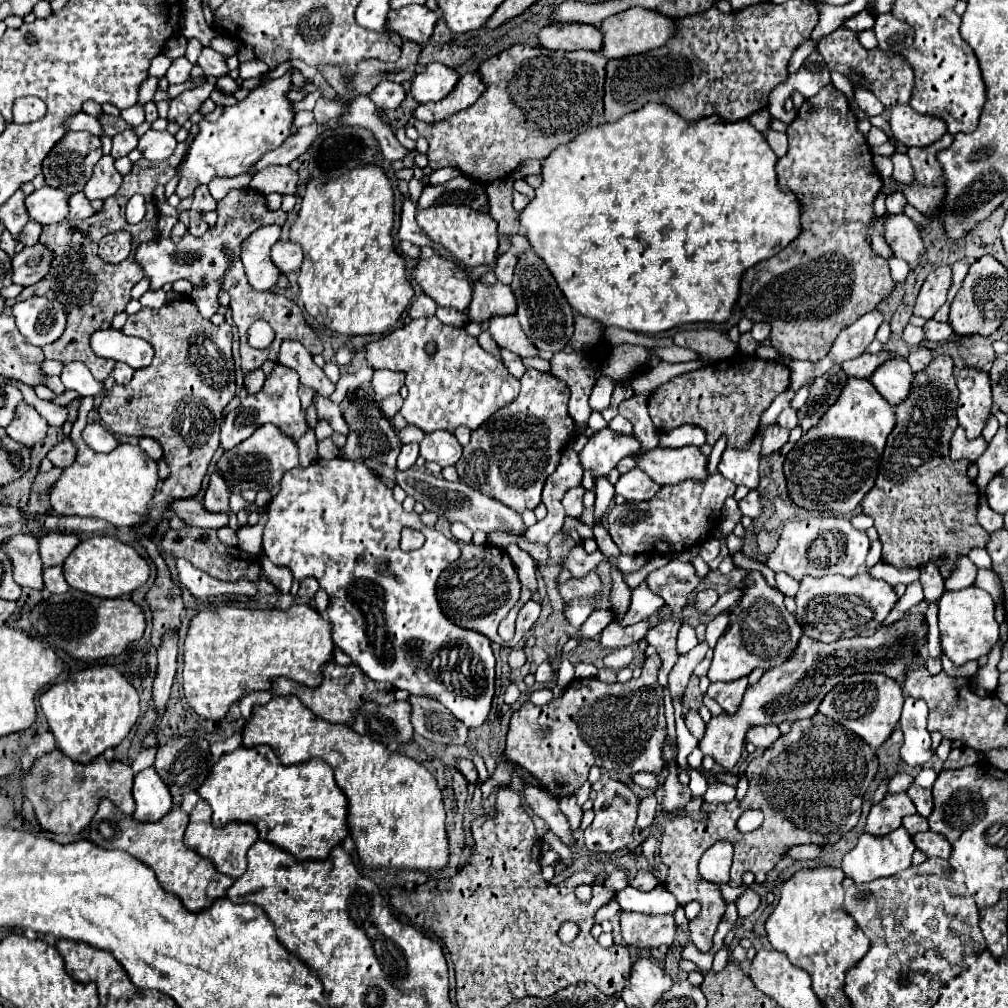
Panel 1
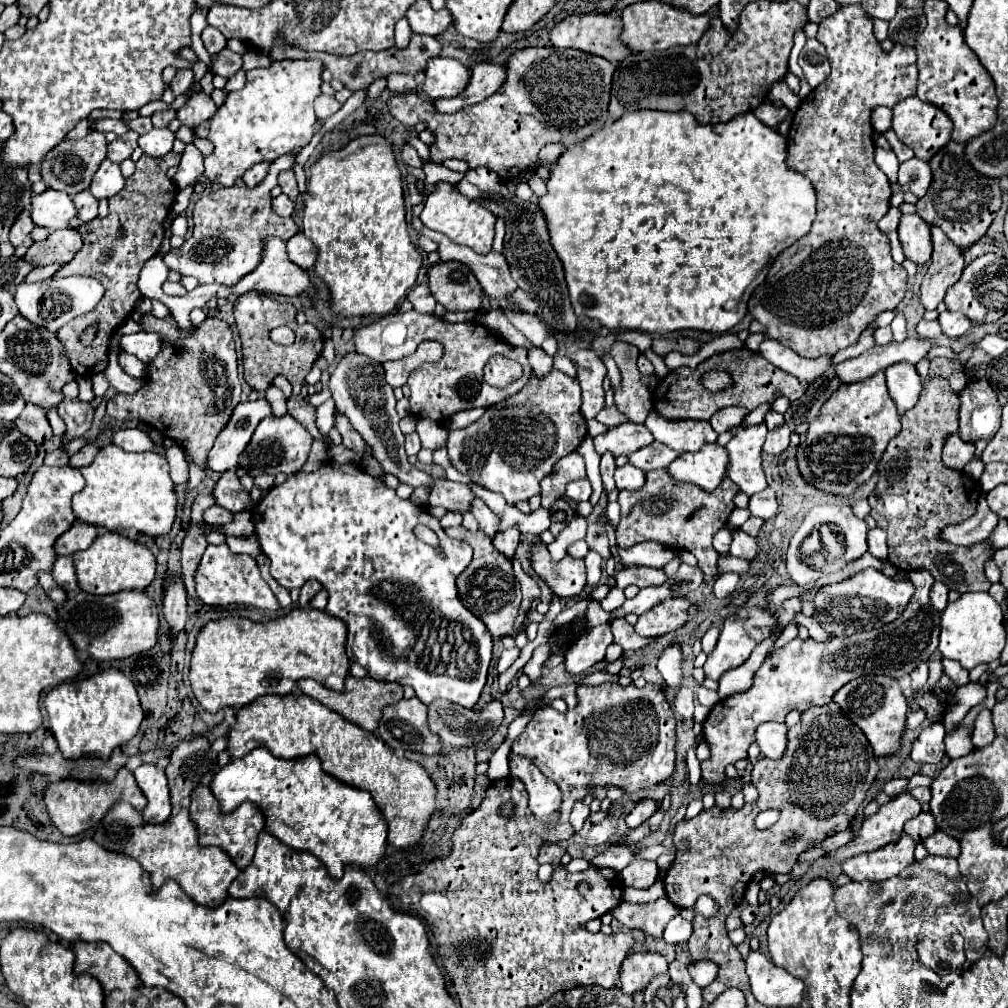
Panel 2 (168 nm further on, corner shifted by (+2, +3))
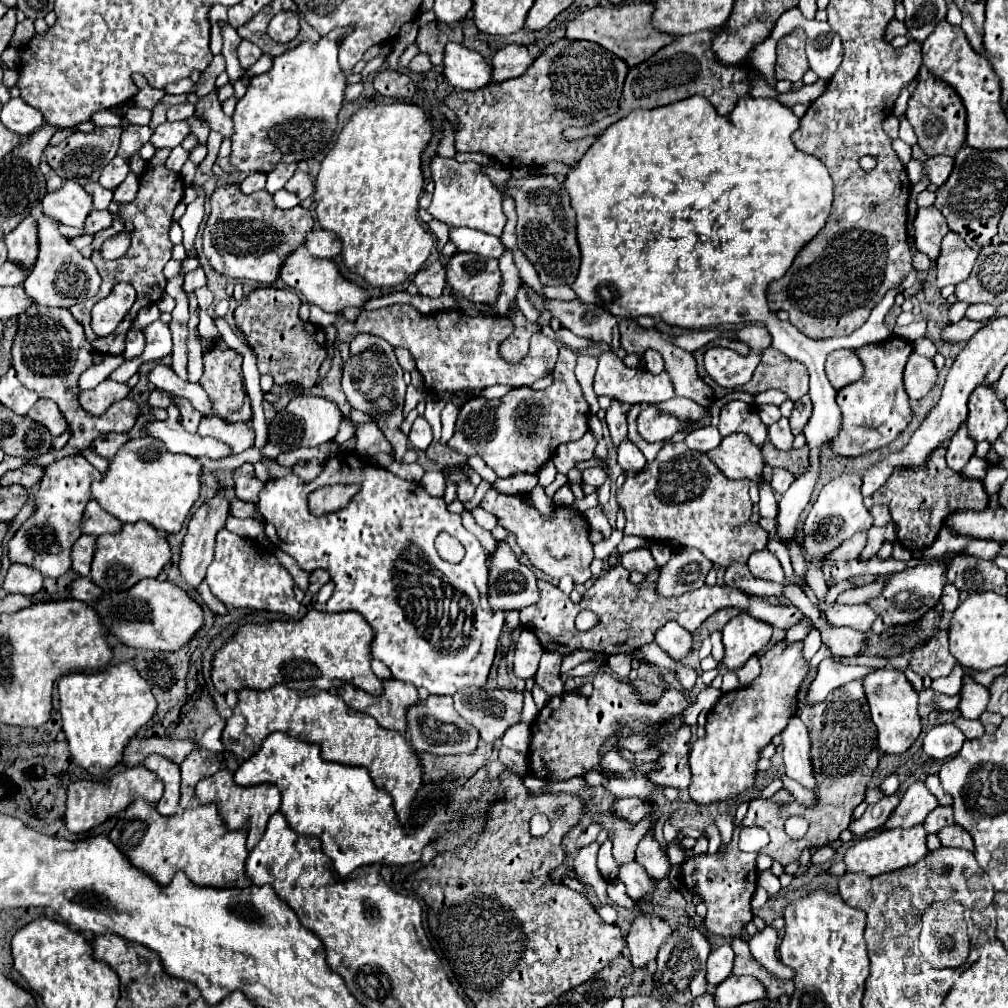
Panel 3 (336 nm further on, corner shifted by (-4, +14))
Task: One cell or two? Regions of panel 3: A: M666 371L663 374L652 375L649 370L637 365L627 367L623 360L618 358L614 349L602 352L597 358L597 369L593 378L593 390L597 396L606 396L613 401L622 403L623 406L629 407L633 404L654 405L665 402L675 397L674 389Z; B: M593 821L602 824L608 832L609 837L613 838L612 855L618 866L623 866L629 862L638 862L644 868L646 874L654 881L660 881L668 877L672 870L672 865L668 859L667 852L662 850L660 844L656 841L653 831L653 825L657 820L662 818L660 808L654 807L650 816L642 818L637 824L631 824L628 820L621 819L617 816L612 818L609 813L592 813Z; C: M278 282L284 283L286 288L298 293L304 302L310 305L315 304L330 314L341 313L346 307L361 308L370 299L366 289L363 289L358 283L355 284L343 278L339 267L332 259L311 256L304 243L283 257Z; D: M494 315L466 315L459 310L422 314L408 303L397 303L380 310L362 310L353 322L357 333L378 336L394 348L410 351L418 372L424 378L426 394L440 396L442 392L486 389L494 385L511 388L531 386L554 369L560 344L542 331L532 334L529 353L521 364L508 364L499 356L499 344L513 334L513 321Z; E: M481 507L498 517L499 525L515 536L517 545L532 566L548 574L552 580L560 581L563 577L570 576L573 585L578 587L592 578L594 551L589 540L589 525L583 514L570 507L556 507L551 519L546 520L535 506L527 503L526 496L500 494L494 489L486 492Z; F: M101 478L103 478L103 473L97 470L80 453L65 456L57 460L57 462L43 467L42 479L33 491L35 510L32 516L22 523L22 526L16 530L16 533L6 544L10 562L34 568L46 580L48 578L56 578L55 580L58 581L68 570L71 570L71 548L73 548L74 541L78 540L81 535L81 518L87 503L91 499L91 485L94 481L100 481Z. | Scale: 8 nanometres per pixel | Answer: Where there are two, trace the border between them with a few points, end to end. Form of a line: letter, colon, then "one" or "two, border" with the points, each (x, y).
A: one
B: two, border (650, 831), (637, 843), (634, 853), (635, 861)
C: one
D: one
E: one
F: one

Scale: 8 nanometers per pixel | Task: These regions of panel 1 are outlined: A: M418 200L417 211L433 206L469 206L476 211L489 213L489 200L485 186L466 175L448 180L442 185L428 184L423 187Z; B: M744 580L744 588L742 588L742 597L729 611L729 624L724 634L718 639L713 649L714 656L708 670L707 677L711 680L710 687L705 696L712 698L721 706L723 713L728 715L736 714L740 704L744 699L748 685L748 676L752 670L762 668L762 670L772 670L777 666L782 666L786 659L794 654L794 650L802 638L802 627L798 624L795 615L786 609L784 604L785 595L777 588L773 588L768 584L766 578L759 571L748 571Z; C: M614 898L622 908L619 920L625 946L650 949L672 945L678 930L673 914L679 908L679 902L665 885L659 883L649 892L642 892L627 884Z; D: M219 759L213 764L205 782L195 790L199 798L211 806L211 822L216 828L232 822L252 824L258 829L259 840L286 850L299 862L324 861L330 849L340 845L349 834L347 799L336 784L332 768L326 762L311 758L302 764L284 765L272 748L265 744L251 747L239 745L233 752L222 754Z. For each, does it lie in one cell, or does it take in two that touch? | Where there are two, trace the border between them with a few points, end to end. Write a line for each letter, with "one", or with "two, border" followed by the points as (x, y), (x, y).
A: one
B: two, border (747, 677), (739, 677), (732, 681), (711, 682)
C: two, border (621, 911), (636, 911), (645, 914), (670, 913), (672, 915)
D: one

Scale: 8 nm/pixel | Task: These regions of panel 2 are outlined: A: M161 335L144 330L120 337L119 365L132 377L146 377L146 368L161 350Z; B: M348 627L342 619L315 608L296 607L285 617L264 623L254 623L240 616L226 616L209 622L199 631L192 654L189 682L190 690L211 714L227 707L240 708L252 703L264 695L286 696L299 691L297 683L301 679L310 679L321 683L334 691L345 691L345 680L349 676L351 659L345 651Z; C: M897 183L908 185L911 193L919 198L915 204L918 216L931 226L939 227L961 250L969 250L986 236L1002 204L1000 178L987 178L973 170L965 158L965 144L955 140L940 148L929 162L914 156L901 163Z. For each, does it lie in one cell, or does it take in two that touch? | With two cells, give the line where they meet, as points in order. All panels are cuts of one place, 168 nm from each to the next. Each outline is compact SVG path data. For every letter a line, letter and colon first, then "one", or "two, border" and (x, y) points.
A: two, border (121, 350), (134, 354), (147, 364)
B: one
C: two, border (929, 161), (932, 179), (925, 193), (919, 198)

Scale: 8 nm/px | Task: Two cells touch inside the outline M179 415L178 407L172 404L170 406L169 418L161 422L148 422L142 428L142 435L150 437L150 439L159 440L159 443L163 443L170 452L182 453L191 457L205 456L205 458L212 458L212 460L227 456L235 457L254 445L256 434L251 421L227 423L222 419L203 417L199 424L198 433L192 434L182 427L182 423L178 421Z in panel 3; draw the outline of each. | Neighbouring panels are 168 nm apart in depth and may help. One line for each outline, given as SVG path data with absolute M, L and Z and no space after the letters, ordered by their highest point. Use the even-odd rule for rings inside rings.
M172 404L169 418L161 422L148 422L142 428L142 435L159 440L159 443L163 443L167 450L173 453L182 453L191 457L205 456L212 460L231 456L227 444L219 443L216 439L202 437L198 433L188 433L178 421L179 415L178 407Z
M203 417L198 428L200 436L227 444L231 456L234 457L253 447L256 436L254 432L251 421L227 423L222 419L213 417Z

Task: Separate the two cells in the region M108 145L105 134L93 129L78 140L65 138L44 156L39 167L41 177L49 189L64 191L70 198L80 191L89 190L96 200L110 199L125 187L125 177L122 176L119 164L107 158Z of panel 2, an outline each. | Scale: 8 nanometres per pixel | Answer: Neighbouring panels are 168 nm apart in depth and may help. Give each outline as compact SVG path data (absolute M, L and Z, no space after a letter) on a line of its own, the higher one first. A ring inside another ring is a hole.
M91 129L84 138L65 138L44 156L41 163L41 177L49 189L64 191L70 198L80 191L89 190L92 178L104 159L107 159L108 141L105 134Z
M104 159L96 171L89 187L92 196L99 199L110 199L125 187L125 177L122 176L119 164L110 159Z

